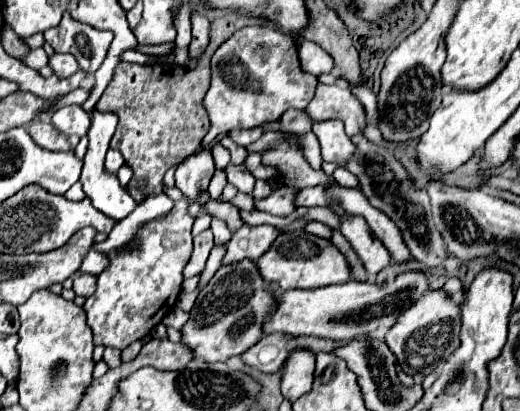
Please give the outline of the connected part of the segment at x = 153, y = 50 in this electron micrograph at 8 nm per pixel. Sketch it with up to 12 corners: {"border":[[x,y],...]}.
{"border":[[174,43],[140,45],[138,51],[148,55],[168,55]]}

